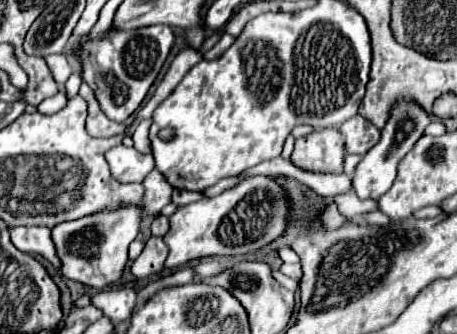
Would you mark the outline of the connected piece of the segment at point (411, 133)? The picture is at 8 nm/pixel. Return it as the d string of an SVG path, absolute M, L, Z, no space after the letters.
M398 103L390 123L386 123L386 127L382 129L380 141L364 155L364 159L356 167L356 177L352 185L360 199L380 199L392 187L396 179L398 163L414 147L414 143L424 135L424 129L428 123L430 123L430 117L420 107L414 107L412 103Z

